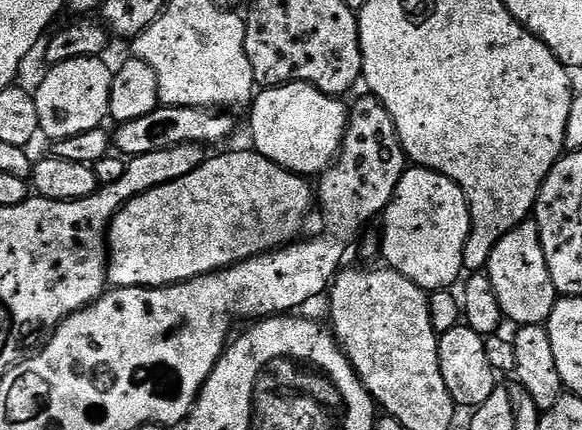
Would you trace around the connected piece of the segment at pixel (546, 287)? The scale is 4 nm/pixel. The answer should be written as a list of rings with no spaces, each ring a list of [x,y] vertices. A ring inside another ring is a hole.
[[[533,221],[517,223],[502,240],[495,245],[490,254],[488,264],[488,276],[495,290],[496,299],[499,301],[500,309],[507,320],[514,322],[514,325],[527,327],[528,325],[542,325],[547,322],[552,313],[555,303],[560,296],[552,285],[552,277],[548,273],[548,261],[544,257],[544,249],[540,241],[538,224]]]

